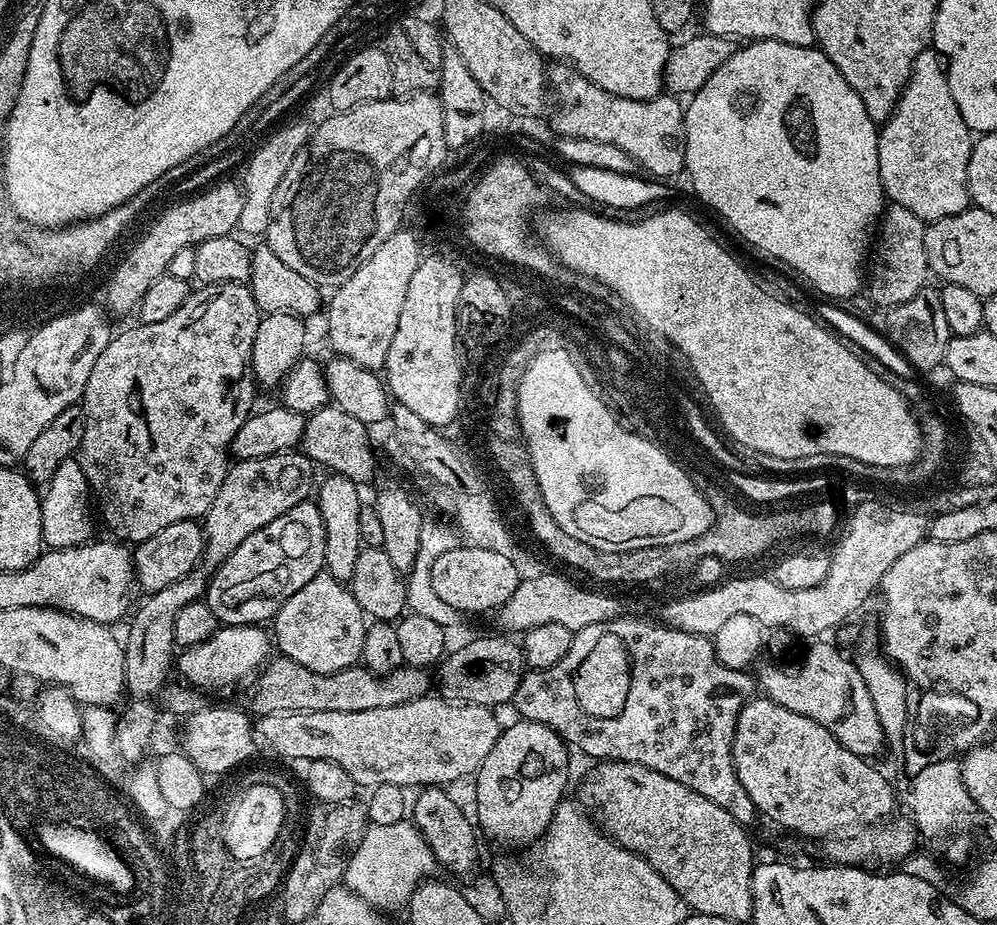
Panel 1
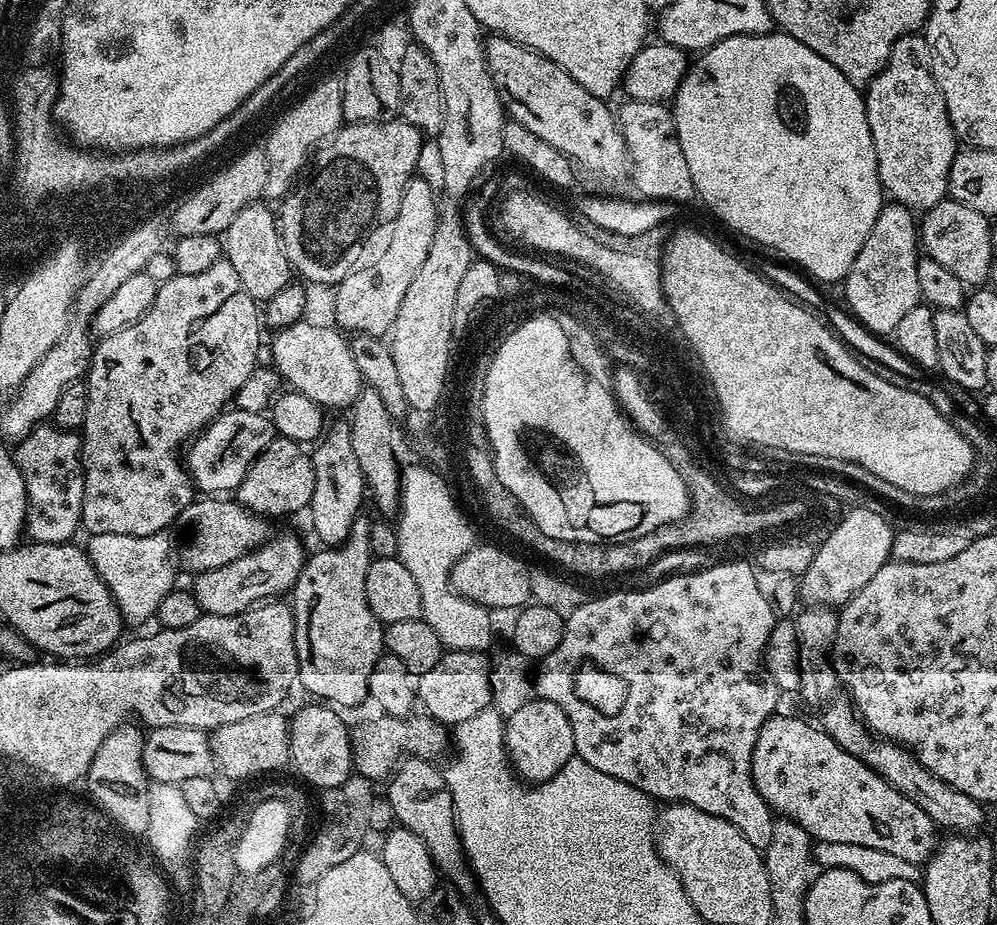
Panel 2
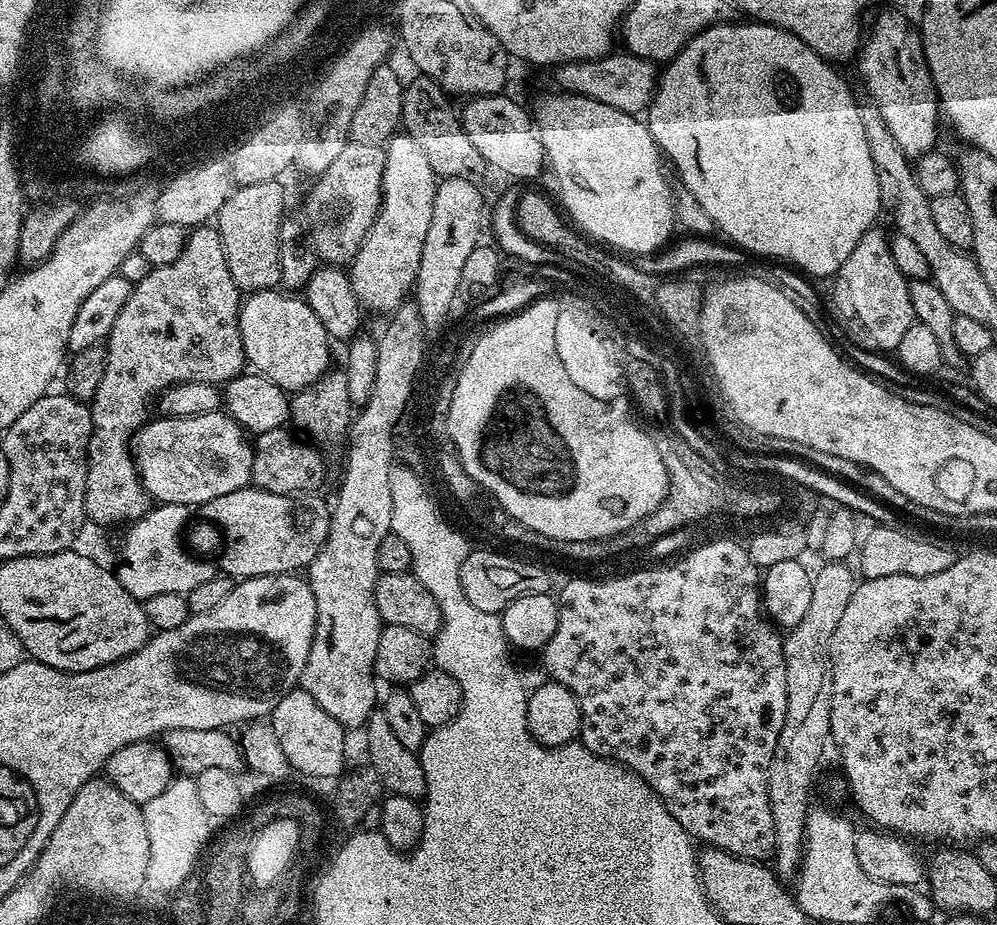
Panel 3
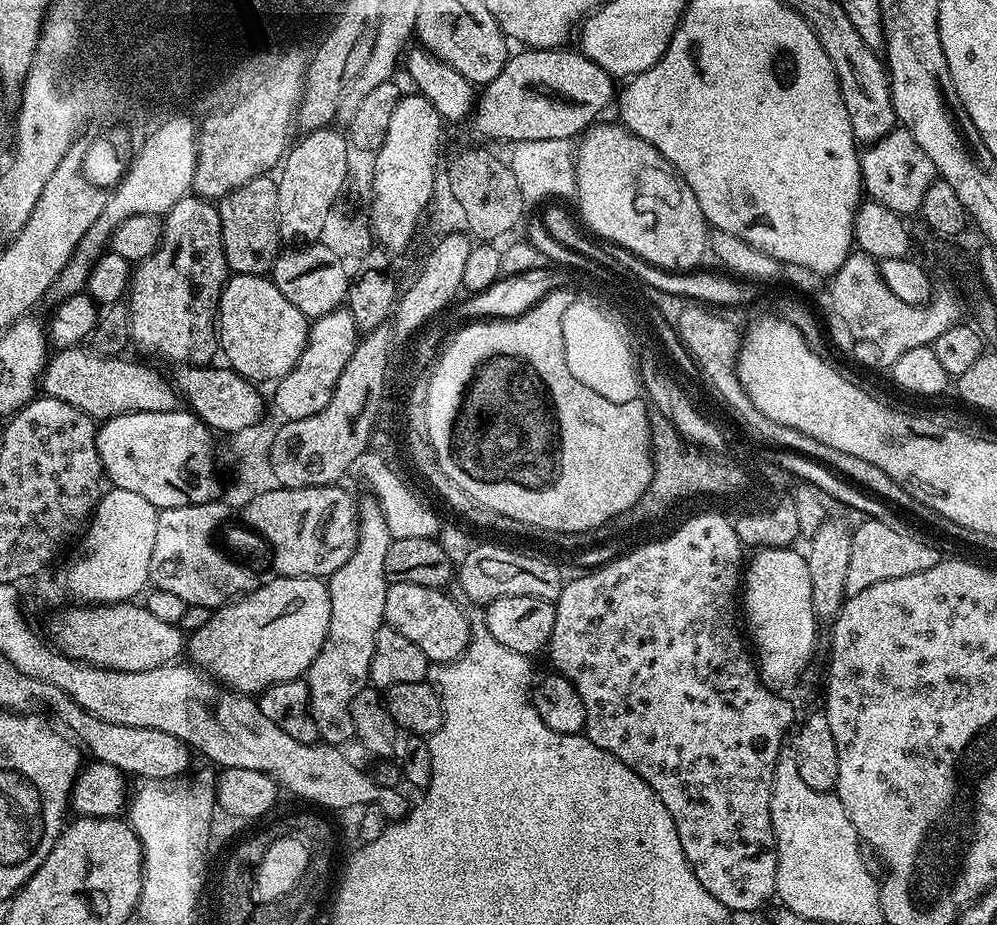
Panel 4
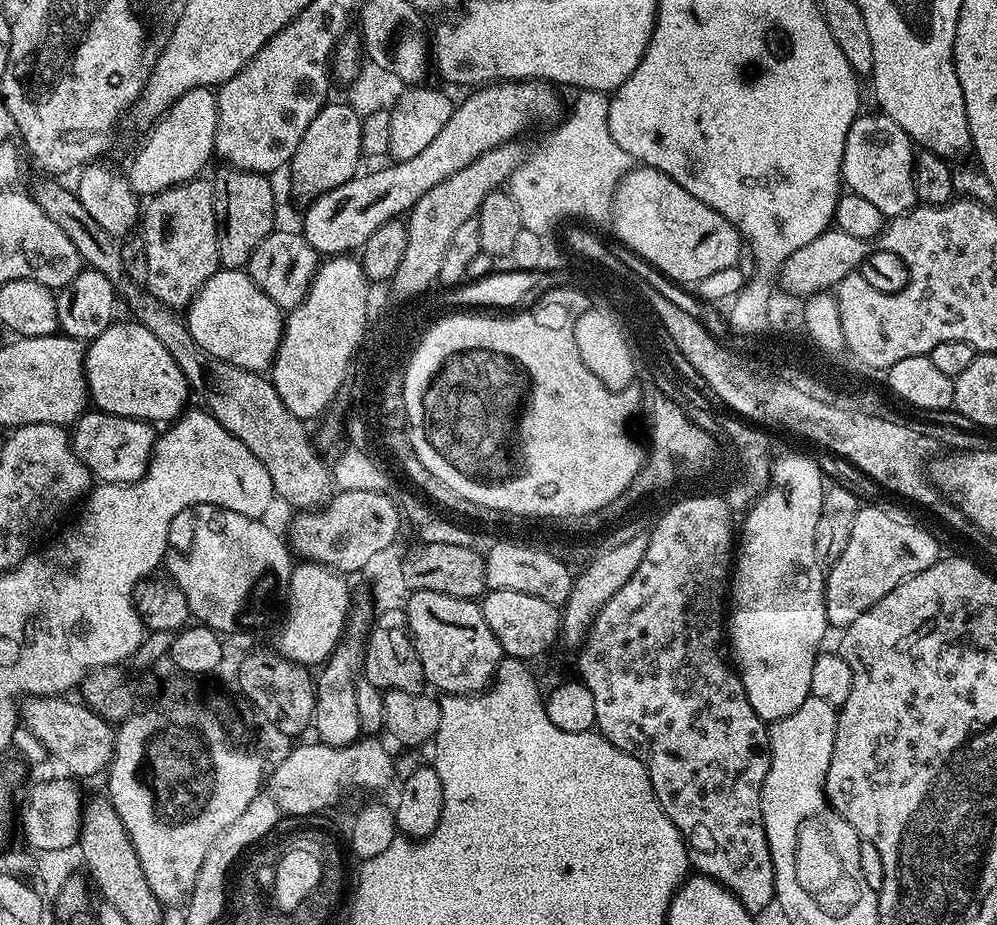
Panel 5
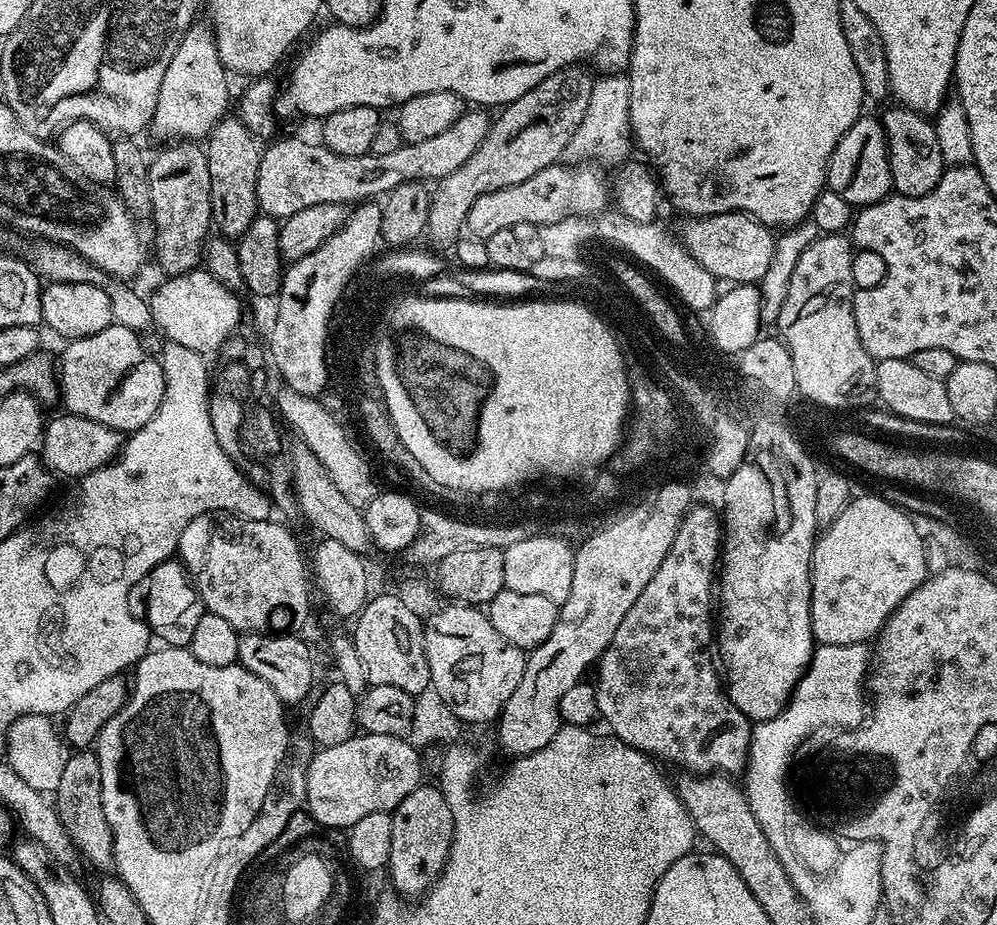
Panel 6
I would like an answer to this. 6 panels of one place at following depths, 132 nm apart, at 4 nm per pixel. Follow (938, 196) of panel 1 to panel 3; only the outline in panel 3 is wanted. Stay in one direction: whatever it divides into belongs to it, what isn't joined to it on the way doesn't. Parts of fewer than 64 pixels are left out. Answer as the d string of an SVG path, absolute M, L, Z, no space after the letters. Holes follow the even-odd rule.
M880 12L876 21L867 29L862 40L862 47L858 53L860 60L860 76L864 79L864 88L868 91L871 103L882 114L882 122L890 134L897 139L898 146L909 158L919 158L937 147L936 131L942 122L942 112L938 107L936 89L932 87L932 75L928 69L928 57L924 54L924 41L920 29L915 23L908 24L908 20L900 12Z

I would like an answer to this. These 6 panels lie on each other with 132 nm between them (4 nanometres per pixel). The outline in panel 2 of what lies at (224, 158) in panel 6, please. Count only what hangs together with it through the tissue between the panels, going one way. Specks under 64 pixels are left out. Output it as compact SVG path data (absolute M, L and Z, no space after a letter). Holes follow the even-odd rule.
M264 202L248 204L242 210L238 210L238 216L234 222L222 234L222 252L234 266L242 286L252 295L257 302L266 302L278 294L293 279L294 269L289 264L284 245L280 242L280 230L278 216L275 211L268 208Z

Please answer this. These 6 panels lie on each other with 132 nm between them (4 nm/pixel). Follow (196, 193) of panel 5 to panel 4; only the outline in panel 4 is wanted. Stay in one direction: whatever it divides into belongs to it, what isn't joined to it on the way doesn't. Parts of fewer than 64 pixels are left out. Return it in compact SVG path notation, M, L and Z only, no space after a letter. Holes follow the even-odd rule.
M195 194L180 199L163 217L164 229L158 250L135 265L132 282L126 293L130 340L144 352L173 360L173 365L198 364L208 366L218 356L218 313L220 292L230 275L224 257L219 207L211 200Z

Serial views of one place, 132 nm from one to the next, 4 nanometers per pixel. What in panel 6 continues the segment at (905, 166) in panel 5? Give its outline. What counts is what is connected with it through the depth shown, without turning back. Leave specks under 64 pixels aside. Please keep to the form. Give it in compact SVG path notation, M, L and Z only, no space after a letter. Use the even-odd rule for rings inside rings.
M868 114L861 115L854 126L842 134L838 146L834 146L834 154L828 159L826 184L831 192L842 194L842 198L853 206L873 204L893 191L884 126L877 117L875 120Z

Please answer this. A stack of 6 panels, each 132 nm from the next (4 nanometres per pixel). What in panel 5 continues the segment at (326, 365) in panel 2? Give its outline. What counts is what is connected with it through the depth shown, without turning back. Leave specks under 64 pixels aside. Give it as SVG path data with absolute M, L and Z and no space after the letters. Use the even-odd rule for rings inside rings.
M224 268L206 281L186 309L188 334L202 350L223 362L263 373L271 369L280 339L285 313L239 268Z

